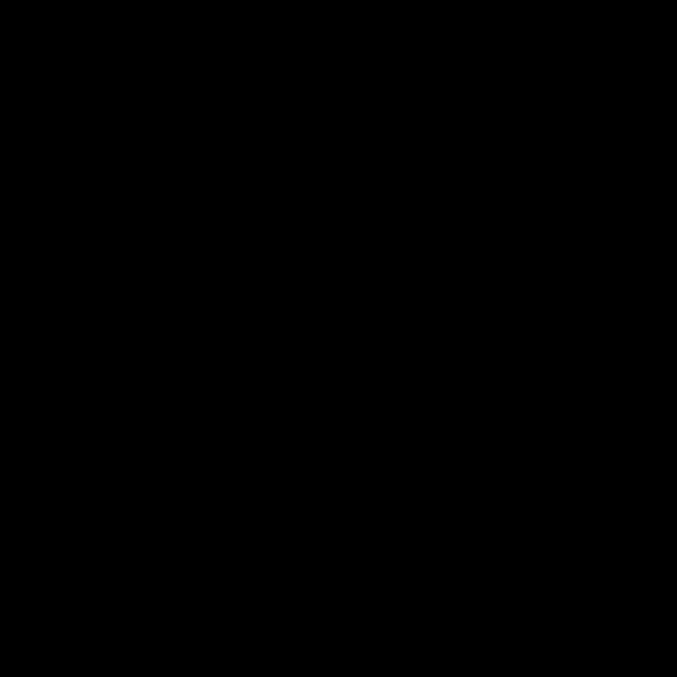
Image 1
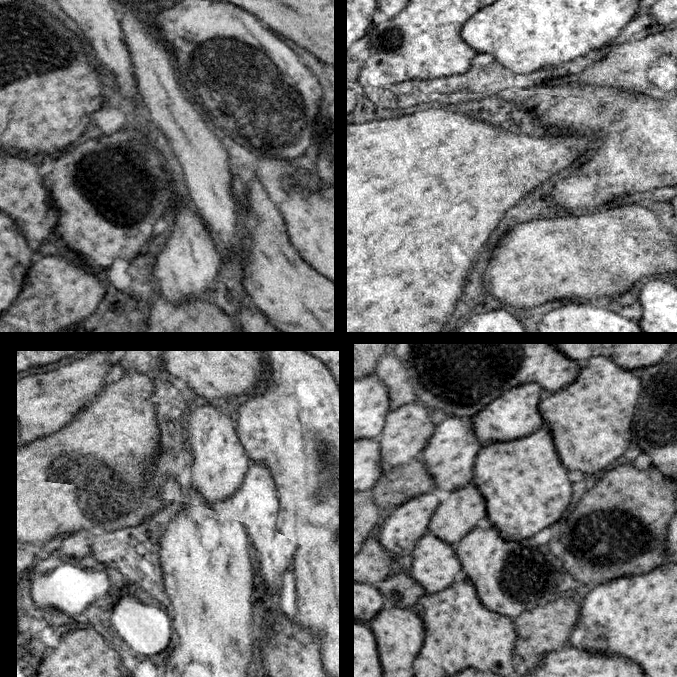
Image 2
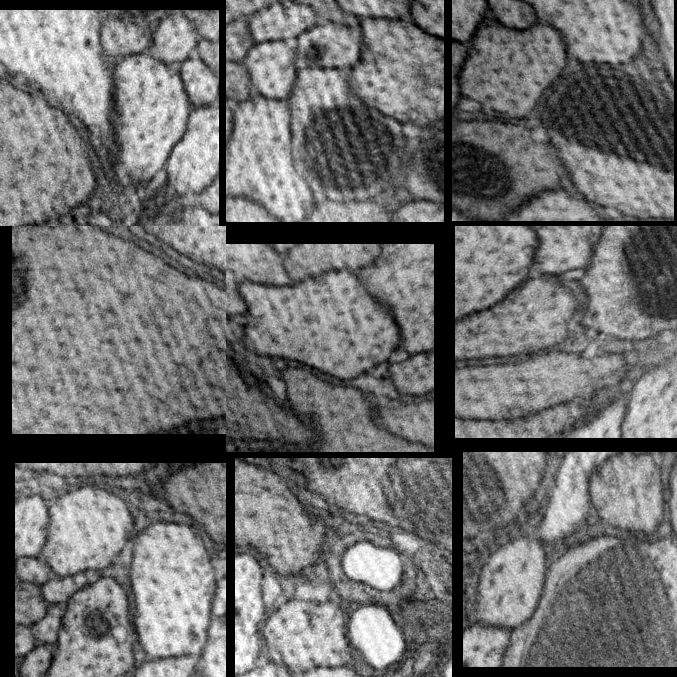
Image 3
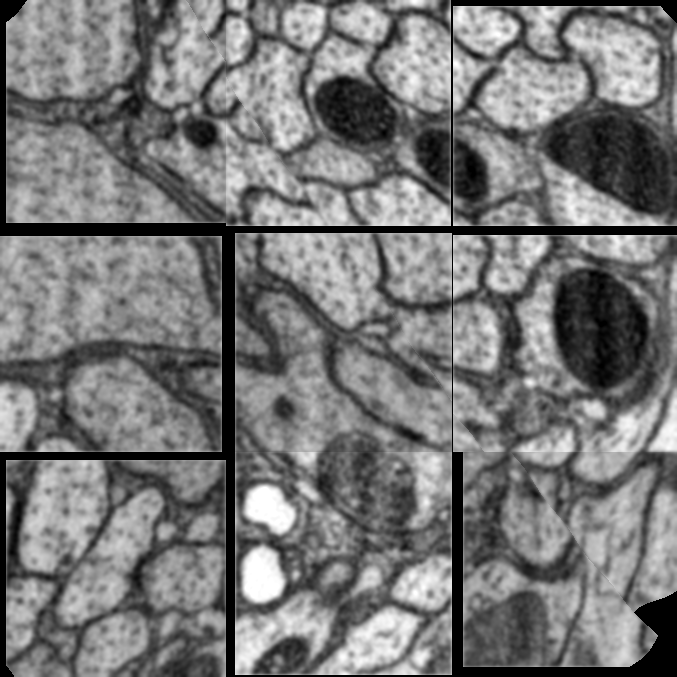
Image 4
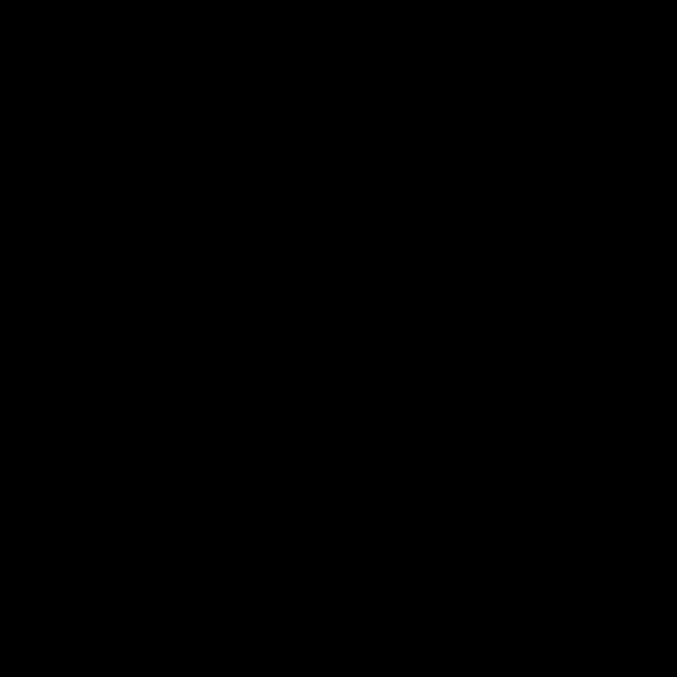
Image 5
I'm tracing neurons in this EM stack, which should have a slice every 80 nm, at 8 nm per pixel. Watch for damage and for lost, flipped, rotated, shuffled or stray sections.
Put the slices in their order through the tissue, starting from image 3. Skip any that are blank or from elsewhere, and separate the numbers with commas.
3, 4, 2

